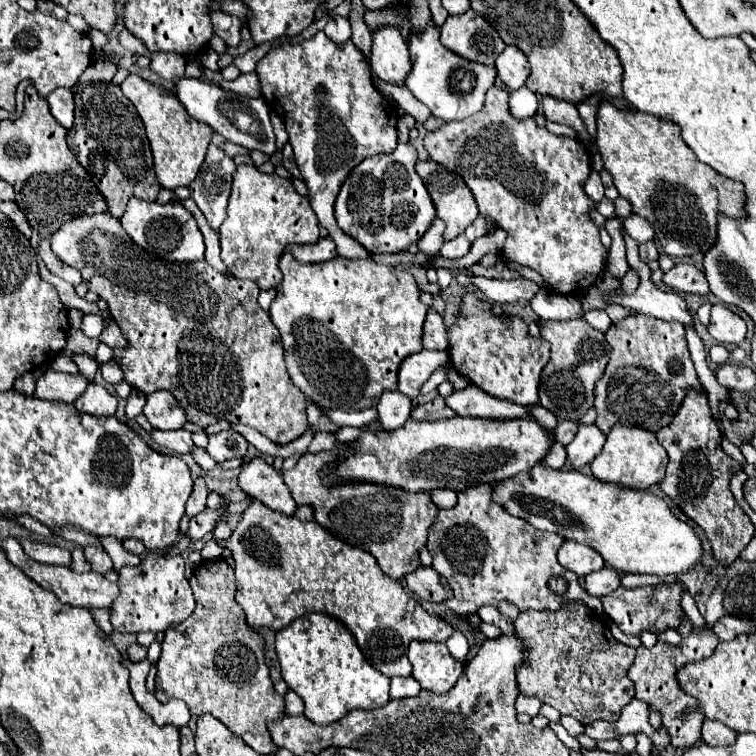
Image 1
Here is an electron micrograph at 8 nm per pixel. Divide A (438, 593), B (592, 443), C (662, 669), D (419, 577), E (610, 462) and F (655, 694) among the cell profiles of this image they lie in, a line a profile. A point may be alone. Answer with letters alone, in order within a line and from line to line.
A D
B
C F
E

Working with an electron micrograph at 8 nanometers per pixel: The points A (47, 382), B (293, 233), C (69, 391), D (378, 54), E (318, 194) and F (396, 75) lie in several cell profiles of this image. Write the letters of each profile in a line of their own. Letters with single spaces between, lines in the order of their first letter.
A C
B
D F
E

